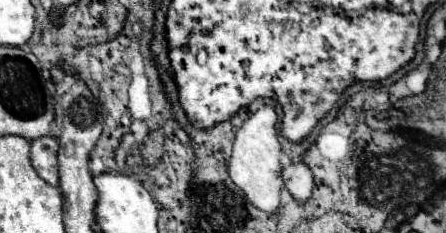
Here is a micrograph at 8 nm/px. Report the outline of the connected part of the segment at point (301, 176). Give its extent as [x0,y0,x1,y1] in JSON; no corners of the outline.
[282,163,314,203]

